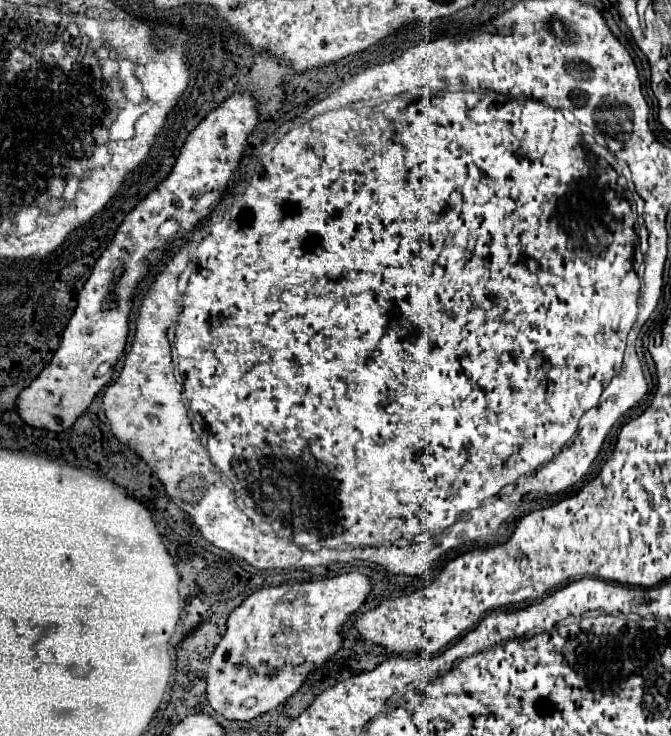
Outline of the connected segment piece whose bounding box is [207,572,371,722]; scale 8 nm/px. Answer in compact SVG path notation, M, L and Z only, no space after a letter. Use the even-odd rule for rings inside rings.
M347 572L335 578L325 578L317 582L301 584L281 584L275 588L263 588L251 594L239 608L235 608L227 618L227 630L207 668L207 702L209 706L227 720L253 720L279 704L283 704L291 694L299 690L313 668L325 664L341 646L343 638L339 634L347 618L357 612L367 594L371 592L371 582L359 572Z

